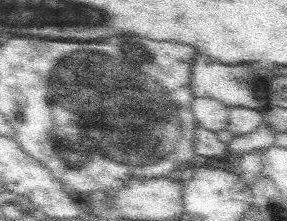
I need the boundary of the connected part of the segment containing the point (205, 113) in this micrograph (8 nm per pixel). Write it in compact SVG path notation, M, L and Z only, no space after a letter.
M195 97L193 110L199 125L226 136L230 115L230 108L226 104L213 98Z

